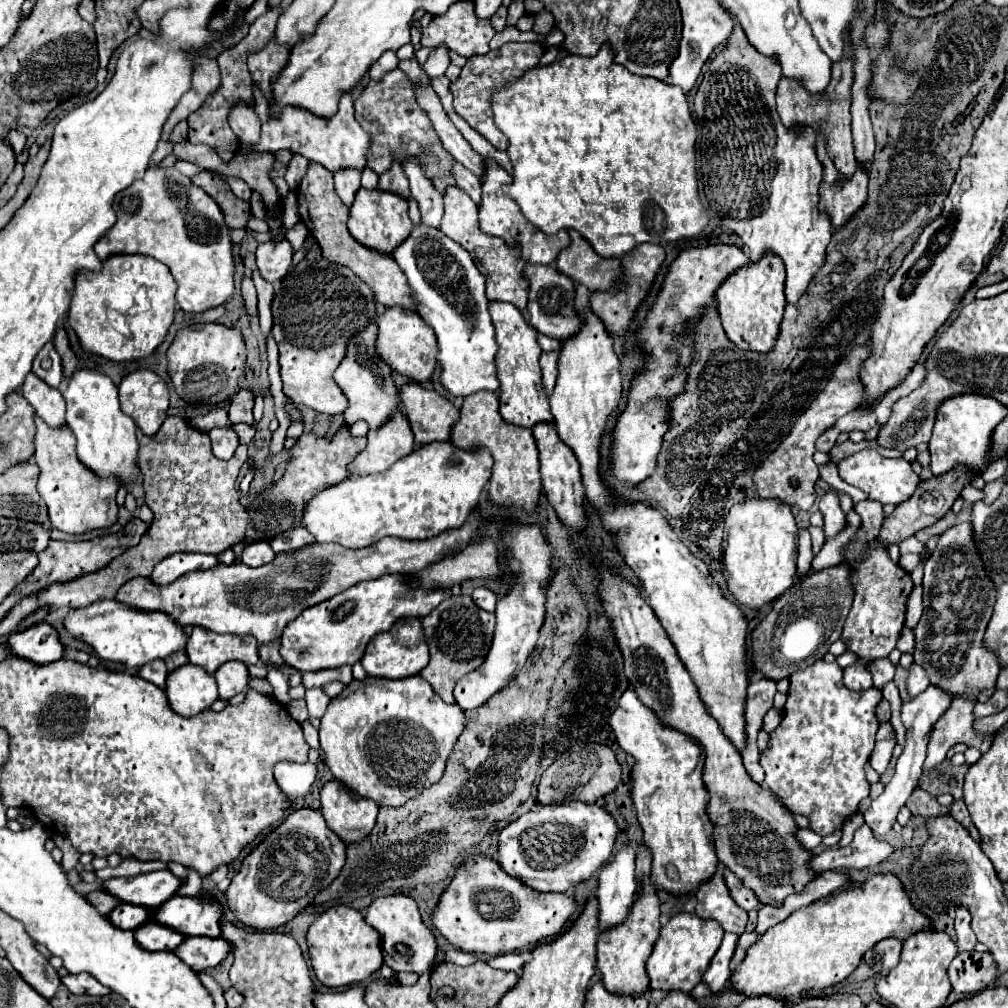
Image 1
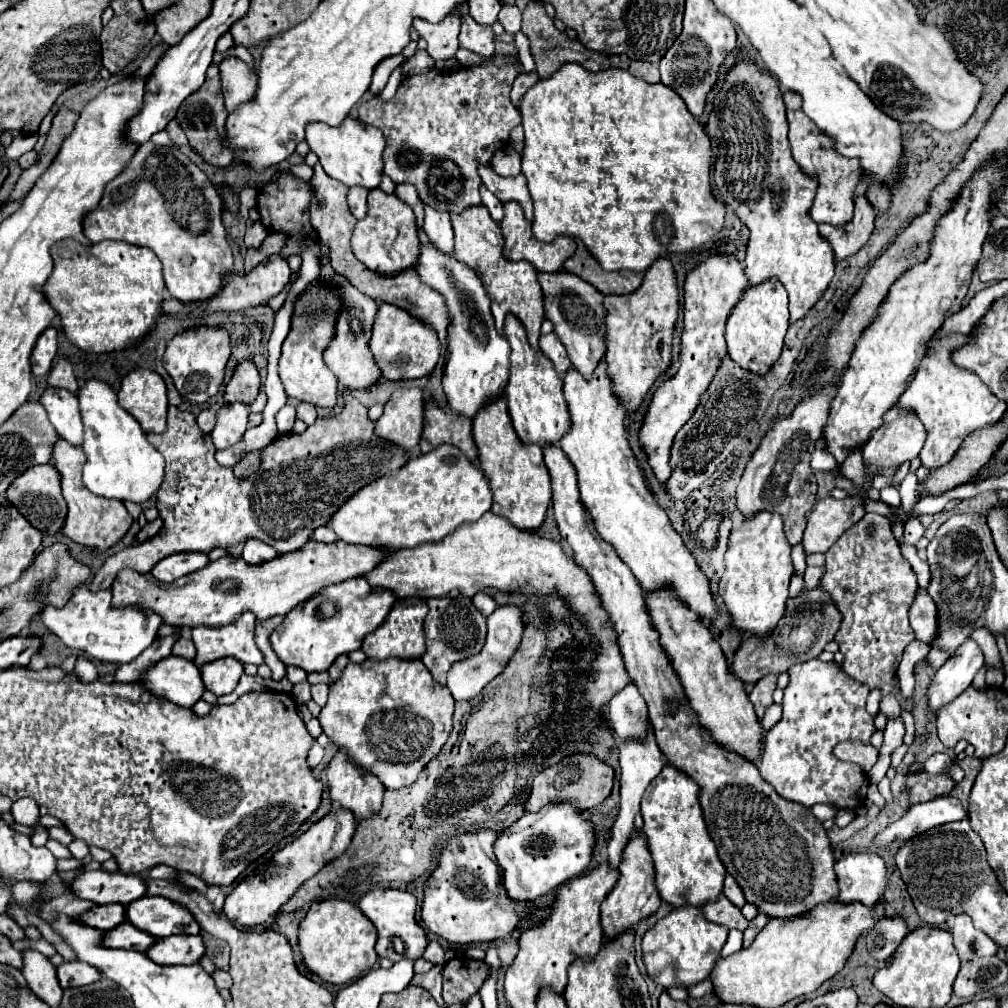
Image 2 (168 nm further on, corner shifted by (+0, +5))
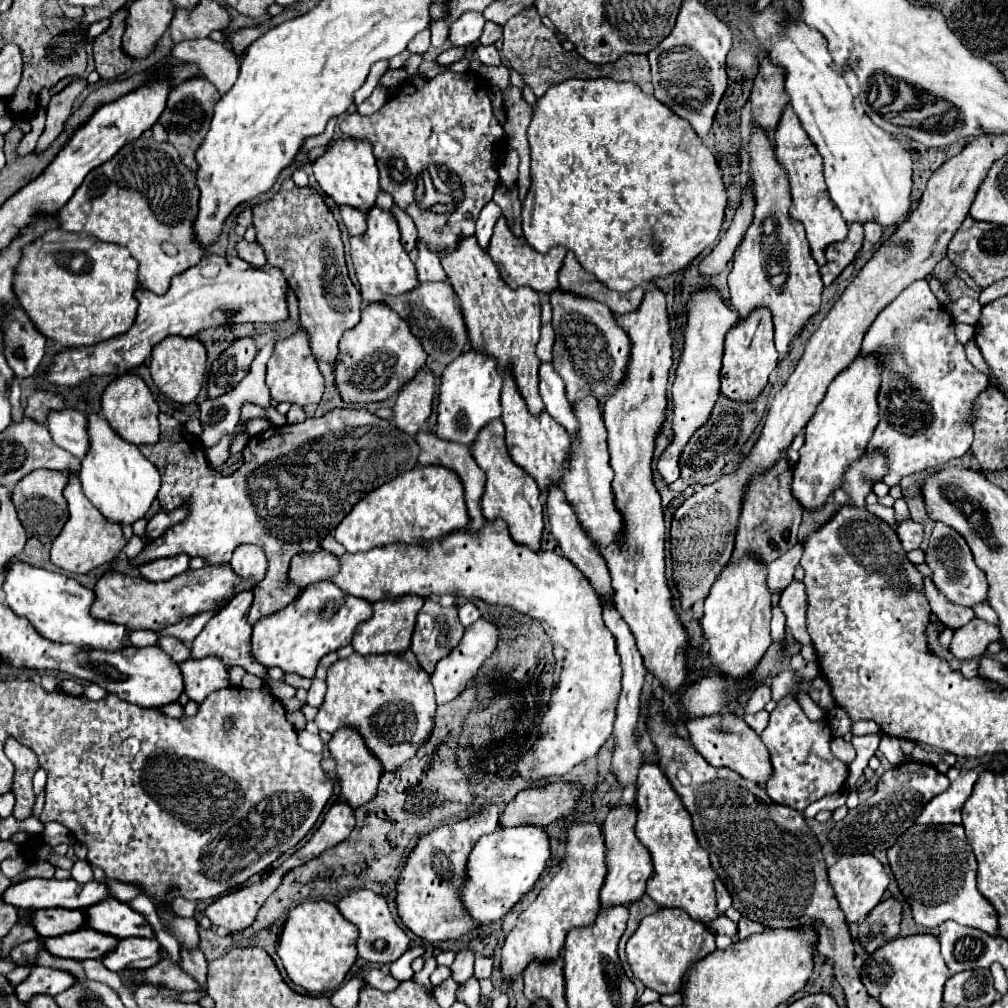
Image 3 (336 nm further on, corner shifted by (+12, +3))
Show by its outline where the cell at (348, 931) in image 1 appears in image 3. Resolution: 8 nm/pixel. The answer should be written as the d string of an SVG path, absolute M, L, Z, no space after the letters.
M308 900L290 910L278 942L278 956L294 984L302 986L312 994L332 992L340 988L340 984L344 982L346 974L350 972L358 958L356 940L358 940L356 926L350 924L340 914L336 904L324 900L318 902Z

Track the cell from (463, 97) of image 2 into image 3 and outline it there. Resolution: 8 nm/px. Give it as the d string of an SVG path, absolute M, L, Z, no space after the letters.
M446 70L436 78L412 76L378 112L372 116L352 112L340 122L340 130L346 136L372 142L382 190L412 216L418 238L430 244L438 254L442 254L444 248L454 248L460 238L474 234L476 216L480 208L492 200L498 182L498 138L500 148L504 146L504 130L498 126L498 120L494 122L492 114L490 86L476 72L468 70L458 74Z

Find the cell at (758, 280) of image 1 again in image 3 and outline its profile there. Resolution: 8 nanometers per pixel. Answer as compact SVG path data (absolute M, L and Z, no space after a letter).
M754 308L748 320L738 320L724 340L724 358L722 358L722 392L732 400L754 400L760 390L766 386L770 372L778 364L778 350L774 348L774 328L772 312L768 308Z

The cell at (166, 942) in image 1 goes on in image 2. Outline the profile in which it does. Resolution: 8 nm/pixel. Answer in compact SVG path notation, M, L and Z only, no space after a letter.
M122 922L120 926L108 930L102 938L102 946L106 948L124 948L124 950L136 950L146 952L150 948L154 938L148 938L148 934L140 934L132 924Z

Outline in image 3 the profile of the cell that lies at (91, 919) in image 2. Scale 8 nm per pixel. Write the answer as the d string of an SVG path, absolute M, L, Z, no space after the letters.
M46 908L36 910L30 916L36 932L44 938L60 936L64 932L76 932L86 926L86 914L82 910L70 912L66 908Z

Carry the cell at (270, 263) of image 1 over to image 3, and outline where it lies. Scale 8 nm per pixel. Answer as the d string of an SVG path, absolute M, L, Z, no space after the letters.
M206 256L194 268L174 276L172 286L166 294L158 296L146 288L136 290L138 316L134 326L110 340L96 346L68 348L62 350L52 368L48 370L50 382L58 386L74 388L90 376L102 374L124 374L130 368L140 366L152 352L152 348L166 336L196 336L200 330L210 326L222 326L228 322L278 322L288 318L286 308L286 288L288 282L280 268L270 264L254 268L240 260L238 256Z

